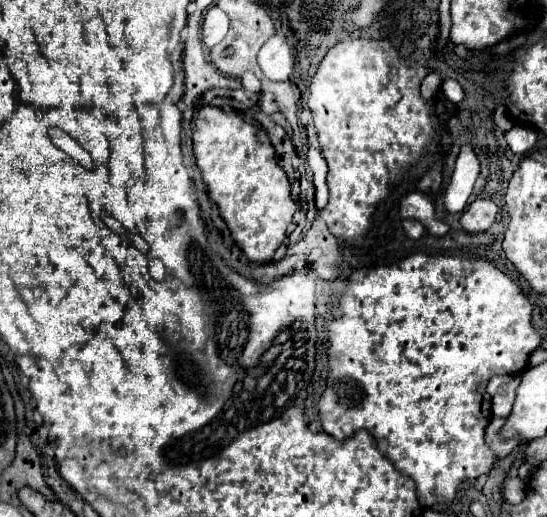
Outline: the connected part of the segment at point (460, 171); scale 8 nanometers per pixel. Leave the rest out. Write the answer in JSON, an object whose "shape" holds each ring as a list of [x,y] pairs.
{"shape":[[[466,144],[456,158],[450,184],[444,190],[444,208],[448,214],[458,214],[466,208],[478,174],[480,174],[480,162],[472,146]]]}

